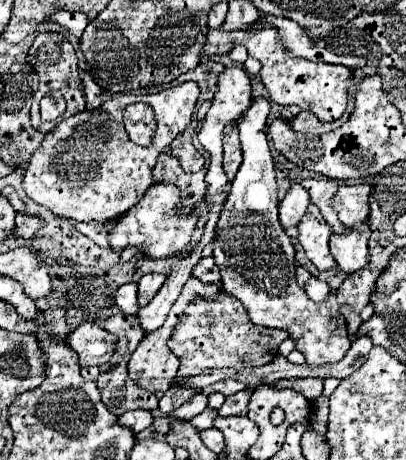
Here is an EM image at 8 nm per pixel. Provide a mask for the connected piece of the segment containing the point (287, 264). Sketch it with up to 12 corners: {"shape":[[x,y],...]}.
{"shape":[[270,101],[238,123],[244,161],[214,231],[224,291],[288,331],[308,365],[348,339],[314,303],[278,221]]}

